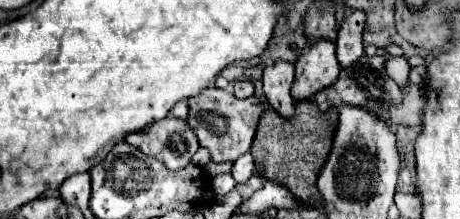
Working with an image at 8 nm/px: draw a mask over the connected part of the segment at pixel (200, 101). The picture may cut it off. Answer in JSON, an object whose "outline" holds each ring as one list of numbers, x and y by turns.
{"outline":[[213,87,213,89,203,89,199,95,189,99,187,123,195,131,199,145,207,147,211,151,213,163,235,161,239,155,249,151,263,109,265,109,265,105,257,97,237,99,229,89]]}

